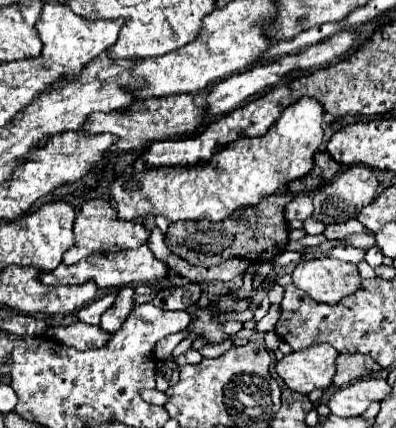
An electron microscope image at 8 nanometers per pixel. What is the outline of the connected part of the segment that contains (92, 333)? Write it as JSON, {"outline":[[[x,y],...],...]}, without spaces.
{"outline":[[[76,322],[70,326],[48,326],[42,334],[46,338],[54,338],[60,344],[78,348],[78,350],[90,350],[90,348],[102,348],[104,342],[110,338],[108,332],[100,330],[98,326],[90,326],[84,322]]]}

